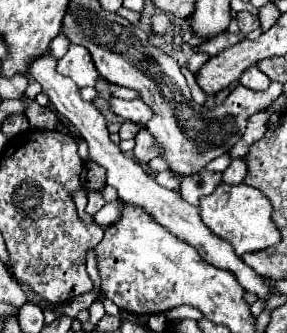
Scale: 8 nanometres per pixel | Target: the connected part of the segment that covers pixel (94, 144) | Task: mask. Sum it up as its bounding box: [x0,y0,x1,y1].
[29,50,269,298]

